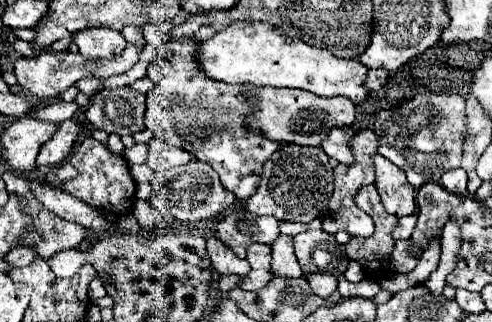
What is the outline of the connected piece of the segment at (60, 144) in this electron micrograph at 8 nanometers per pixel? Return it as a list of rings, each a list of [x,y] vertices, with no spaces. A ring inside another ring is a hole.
[[[72,120],[60,122],[54,136],[38,152],[38,158],[36,158],[38,166],[56,166],[62,160],[66,160],[76,136],[78,136],[78,126]]]

